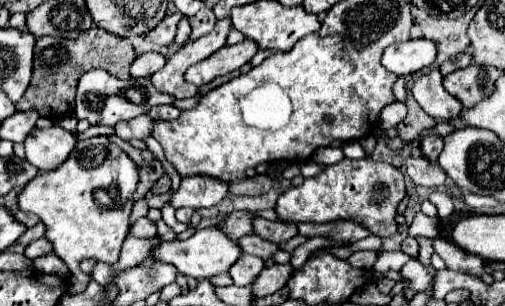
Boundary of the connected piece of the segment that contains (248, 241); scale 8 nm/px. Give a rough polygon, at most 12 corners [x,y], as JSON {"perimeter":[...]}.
{"perimeter":[[258,234],[238,238],[242,252],[268,258],[278,250],[276,244]]}

